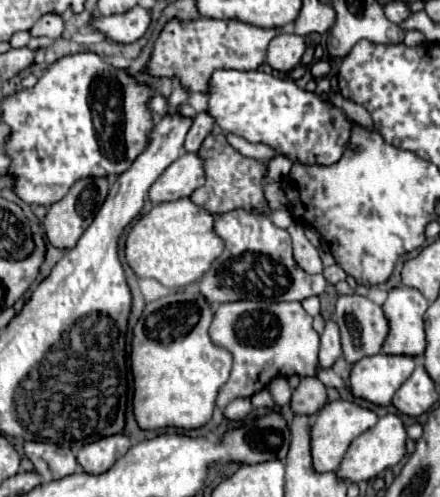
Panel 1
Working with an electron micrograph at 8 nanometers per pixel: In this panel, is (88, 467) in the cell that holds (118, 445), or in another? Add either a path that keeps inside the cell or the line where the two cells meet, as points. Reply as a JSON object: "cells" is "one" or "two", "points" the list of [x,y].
{"cells":"one","points":[[117,439],[111,443],[105,456]]}

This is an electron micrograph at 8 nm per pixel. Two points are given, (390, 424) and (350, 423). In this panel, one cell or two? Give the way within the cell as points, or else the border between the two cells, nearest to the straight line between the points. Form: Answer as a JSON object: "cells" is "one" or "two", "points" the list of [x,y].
{"cells":"two","points":[[337,472],[340,469],[345,453],[349,450],[349,445],[361,433],[374,427],[380,418]]}

